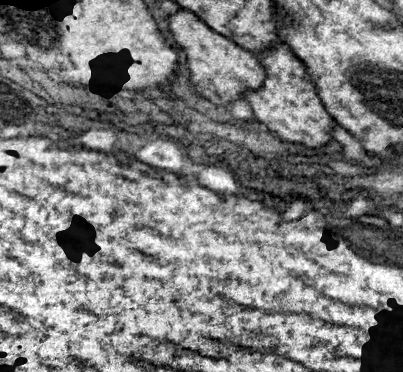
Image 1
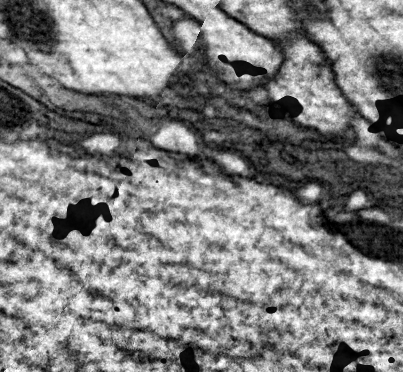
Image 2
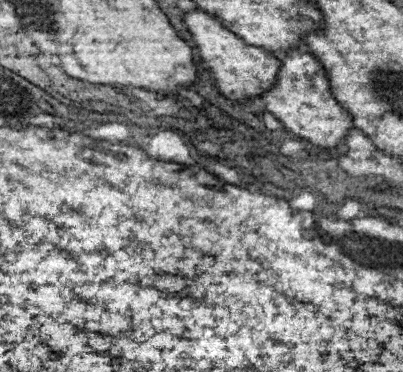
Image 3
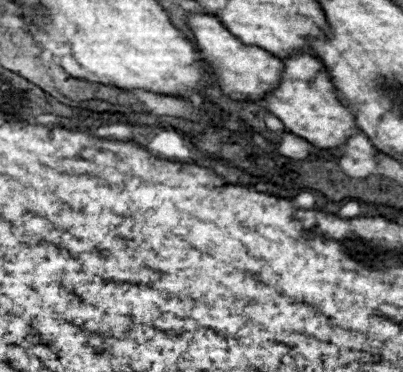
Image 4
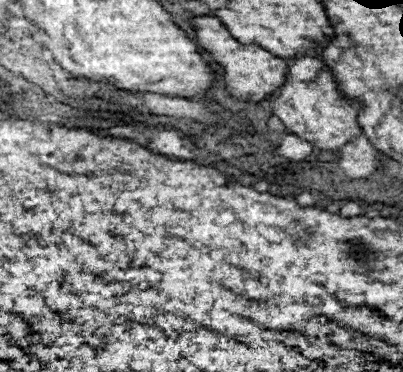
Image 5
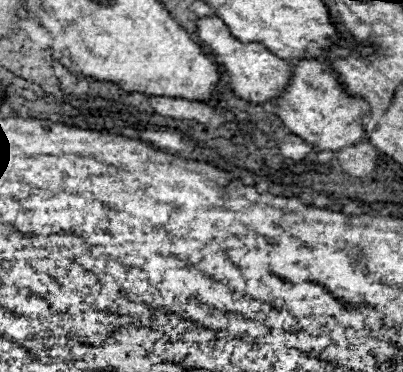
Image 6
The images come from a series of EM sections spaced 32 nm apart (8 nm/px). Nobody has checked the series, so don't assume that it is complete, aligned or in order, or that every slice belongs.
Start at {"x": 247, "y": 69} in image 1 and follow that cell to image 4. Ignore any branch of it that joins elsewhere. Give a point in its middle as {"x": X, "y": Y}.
{"x": 246, "y": 73}

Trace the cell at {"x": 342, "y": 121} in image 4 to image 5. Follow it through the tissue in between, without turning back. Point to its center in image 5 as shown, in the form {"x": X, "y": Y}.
{"x": 309, "y": 104}

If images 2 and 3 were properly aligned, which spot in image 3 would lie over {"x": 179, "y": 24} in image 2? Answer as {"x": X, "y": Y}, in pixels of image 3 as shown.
{"x": 186, "y": 14}

